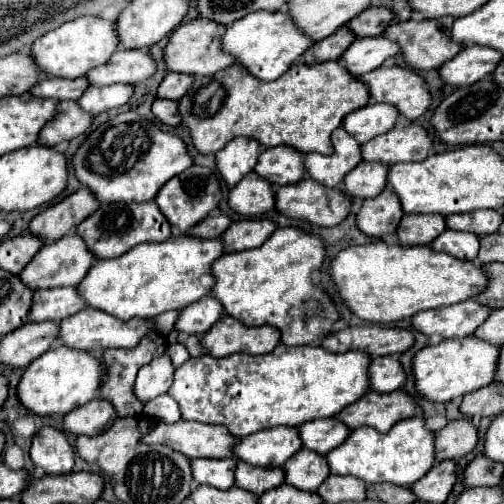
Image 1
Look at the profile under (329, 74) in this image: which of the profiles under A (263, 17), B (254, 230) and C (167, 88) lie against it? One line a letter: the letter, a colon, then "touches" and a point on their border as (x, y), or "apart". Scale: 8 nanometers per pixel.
A: touches (261, 78)
B: apart
C: touches (187, 89)

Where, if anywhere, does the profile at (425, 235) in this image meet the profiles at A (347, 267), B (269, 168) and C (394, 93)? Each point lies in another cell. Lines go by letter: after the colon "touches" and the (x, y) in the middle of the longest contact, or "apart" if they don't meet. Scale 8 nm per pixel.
A: touches (414, 244)
B: apart
C: apart

